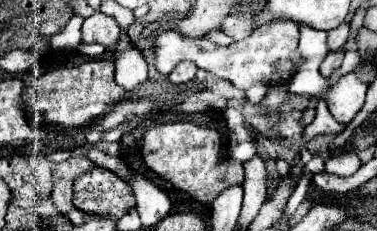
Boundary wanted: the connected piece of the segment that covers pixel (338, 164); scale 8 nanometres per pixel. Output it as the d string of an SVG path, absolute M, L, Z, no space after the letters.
M352 152L352 154L344 154L344 156L334 156L328 158L324 164L324 170L328 174L336 174L336 176L350 176L360 168L360 158Z

